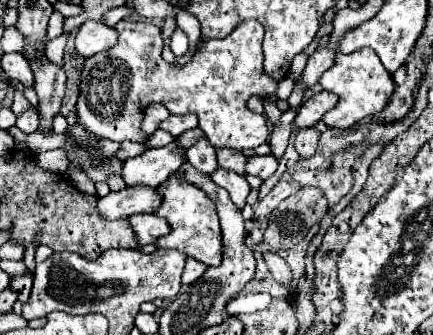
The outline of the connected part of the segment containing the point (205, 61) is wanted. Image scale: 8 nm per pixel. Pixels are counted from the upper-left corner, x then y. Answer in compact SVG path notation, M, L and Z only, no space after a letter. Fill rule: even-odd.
M121 20L117 22L117 32L119 42L109 52L87 58L81 72L77 122L97 138L143 142L147 138L141 130L145 108L161 102L171 114L196 114L205 136L215 148L251 150L267 142L269 130L263 114L253 114L245 106L249 96L265 96L277 90L277 82L263 72L263 26L257 20L239 24L223 40L201 44L195 58L185 66L167 64L161 58L163 40L155 24Z

